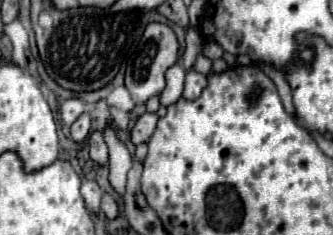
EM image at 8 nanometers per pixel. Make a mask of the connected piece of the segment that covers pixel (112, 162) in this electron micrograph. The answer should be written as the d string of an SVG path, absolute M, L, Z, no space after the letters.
M112 123L106 125L104 129L104 141L108 145L108 169L110 169L110 175L108 175L108 181L110 185L114 187L114 191L124 197L124 189L126 189L126 173L132 165L132 155L130 151L126 149L124 143L120 143L118 135L116 135L116 127Z

